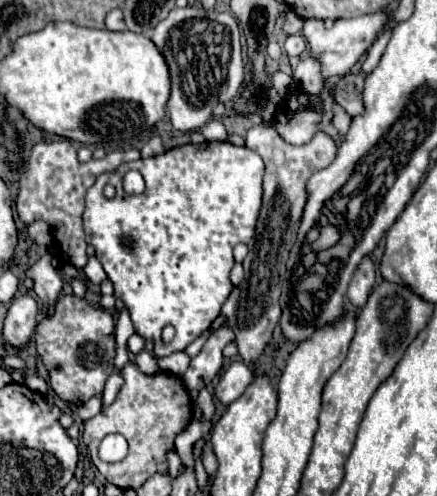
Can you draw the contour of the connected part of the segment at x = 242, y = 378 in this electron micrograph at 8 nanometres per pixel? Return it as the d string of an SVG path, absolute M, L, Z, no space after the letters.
M232 362L218 380L214 394L222 404L230 404L242 396L246 386L254 380L254 372L244 362Z

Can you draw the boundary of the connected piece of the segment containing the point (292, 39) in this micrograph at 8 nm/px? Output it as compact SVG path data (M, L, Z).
M300 34L288 36L284 42L284 50L288 56L300 56L304 52L304 48L306 48L306 44L304 44L304 38Z

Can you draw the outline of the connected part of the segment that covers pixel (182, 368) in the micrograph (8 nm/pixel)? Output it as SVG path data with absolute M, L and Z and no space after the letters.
M174 352L170 356L158 358L158 366L162 372L172 372L176 376L182 376L182 372L186 372L186 352Z

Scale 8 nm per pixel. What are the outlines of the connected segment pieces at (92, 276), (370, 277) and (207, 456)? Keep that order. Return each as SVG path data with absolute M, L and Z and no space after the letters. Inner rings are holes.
M92 256L92 258L88 260L88 264L86 264L86 268L84 268L82 272L84 272L86 280L88 280L90 284L94 284L94 286L100 286L100 282L106 280L106 272L104 272L102 264L96 260L96 256Z
M366 256L362 260L362 264L358 266L352 282L350 282L350 288L348 288L348 300L352 306L356 308L362 308L368 300L368 294L374 286L374 280L376 280L376 270L374 270L374 264L372 260Z
M207 442L203 449L202 463L209 476L214 477L218 469L218 462L212 450L211 442Z

